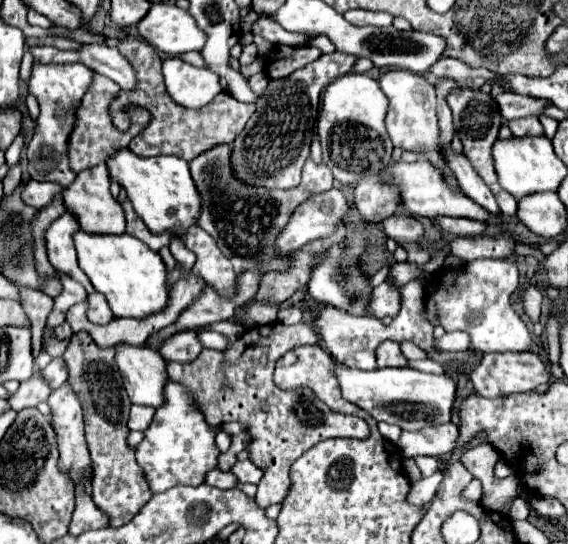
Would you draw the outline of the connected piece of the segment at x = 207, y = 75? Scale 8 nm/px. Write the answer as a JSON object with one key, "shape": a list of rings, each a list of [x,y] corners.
{"shape":[[[180,58],[164,60],[162,74],[168,94],[186,108],[202,108],[222,92],[218,74],[186,64]]]}

